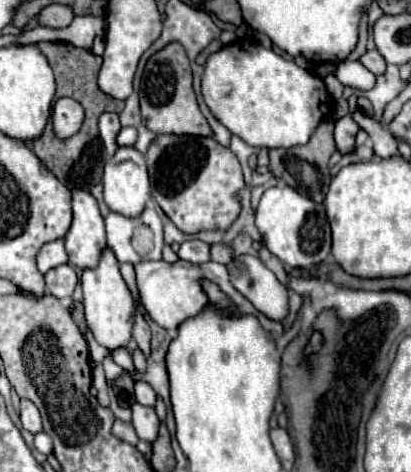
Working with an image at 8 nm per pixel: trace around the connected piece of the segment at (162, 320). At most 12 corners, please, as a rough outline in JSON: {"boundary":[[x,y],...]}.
{"boundary":[[217,262],[135,264],[139,300],[151,320],[175,330],[203,310],[201,278],[255,314],[265,330],[279,322],[255,312]]}

